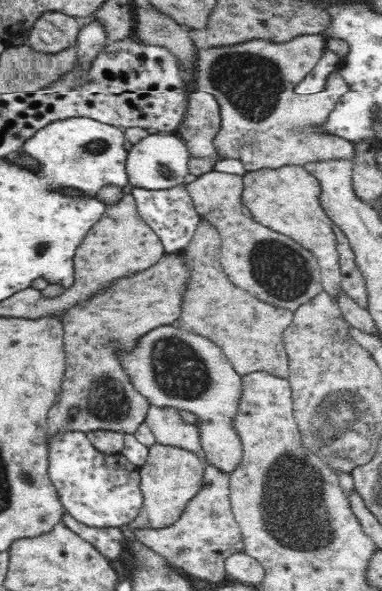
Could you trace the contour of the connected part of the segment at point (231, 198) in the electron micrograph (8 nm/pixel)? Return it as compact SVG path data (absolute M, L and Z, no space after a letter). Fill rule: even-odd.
M212 170L184 184L202 219L210 221L221 234L221 265L229 279L267 304L296 311L322 292L317 258L286 235L254 221L242 202L243 178Z

